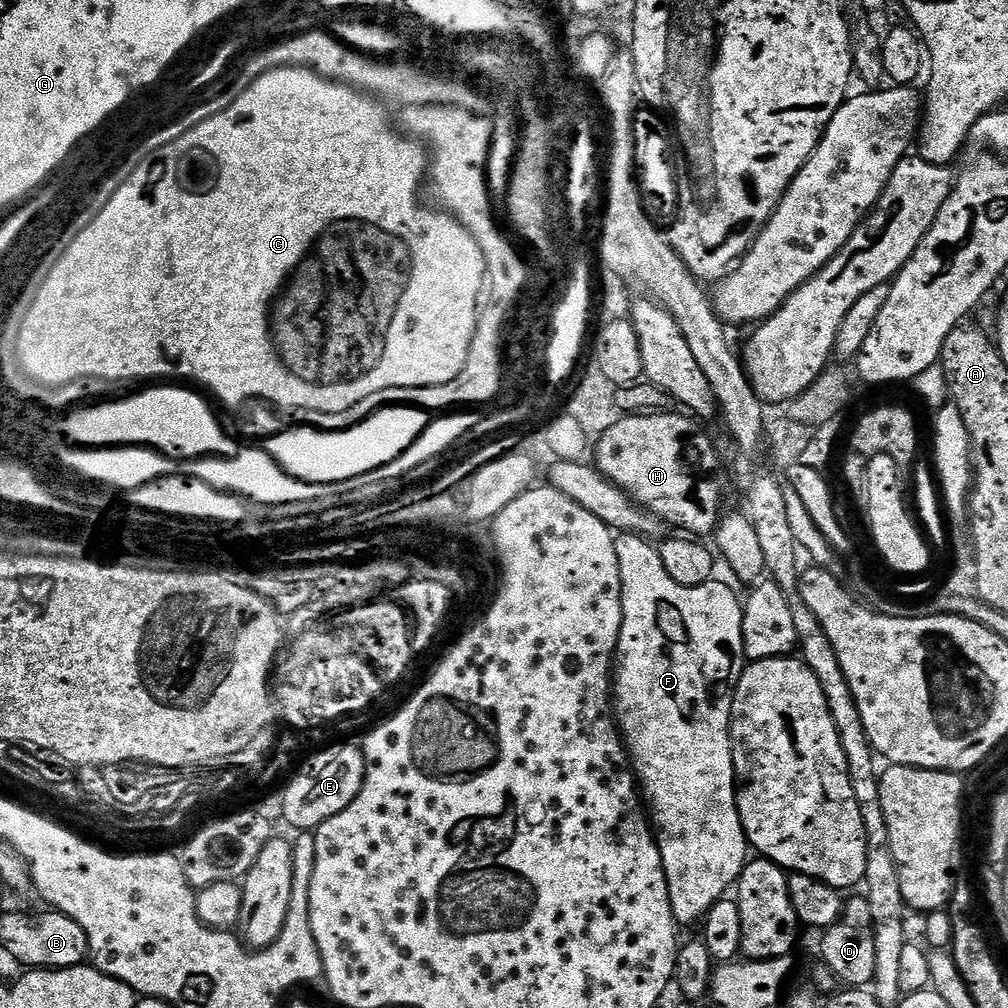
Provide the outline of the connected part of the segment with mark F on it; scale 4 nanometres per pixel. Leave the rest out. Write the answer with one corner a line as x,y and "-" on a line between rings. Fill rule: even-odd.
620,534
616,536
616,549
622,578
622,630
618,638
614,661
614,719
624,741
634,779
642,793
643,803
650,813
656,843
660,845
666,886
670,890
672,913
677,925
684,926
684,924
694,923
695,920
696,923
703,921
709,910
719,900
723,900
729,895
730,889
739,881
742,870
750,859
748,837
744,835
740,811
736,805
738,777
732,757
732,699
740,681
740,675
744,673
746,667
744,643
742,642
744,609
741,597
736,597
720,581
720,578
713,578
702,586
693,588
687,588
674,582
674,578
670,578
670,574
666,574
666,566
662,566
659,547
651,539
635,534

